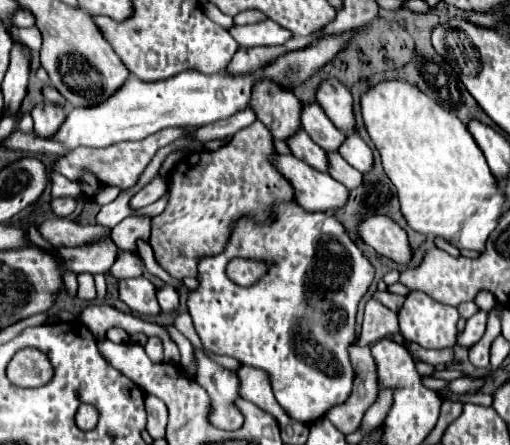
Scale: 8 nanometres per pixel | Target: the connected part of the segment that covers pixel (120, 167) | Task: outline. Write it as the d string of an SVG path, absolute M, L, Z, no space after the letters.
M167 128L163 132L155 132L139 142L119 142L107 148L75 148L73 152L69 152L67 156L63 156L61 160L57 160L53 164L53 168L57 172L61 172L65 178L69 180L79 180L81 170L91 170L93 174L97 174L97 178L105 184L105 186L119 186L121 190L135 186L139 174L147 168L147 164L151 162L151 158L155 156L155 152L167 144L171 144L175 138L183 136L187 130L185 128Z

